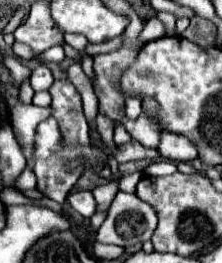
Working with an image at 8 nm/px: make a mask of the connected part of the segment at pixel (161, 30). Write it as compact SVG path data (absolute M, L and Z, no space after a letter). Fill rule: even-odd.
M157 17L149 19L149 23L145 23L145 29L141 31L141 41L149 43L149 41L155 41L161 37L165 37L165 25Z

